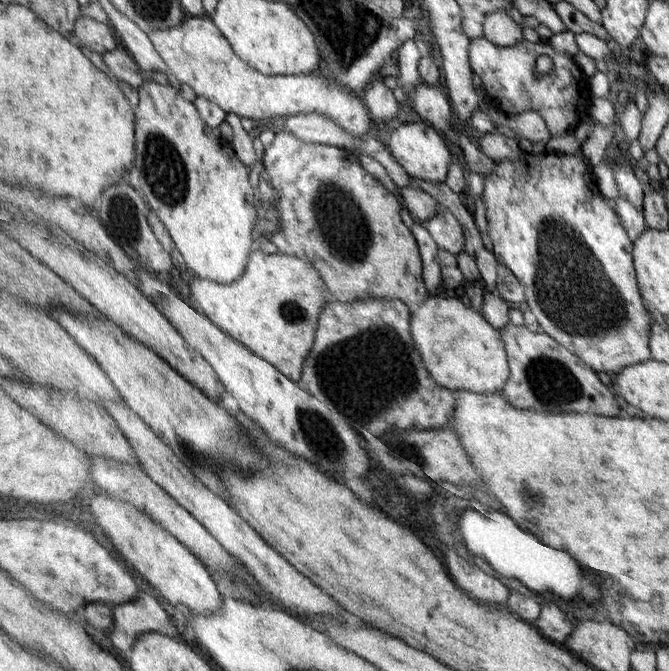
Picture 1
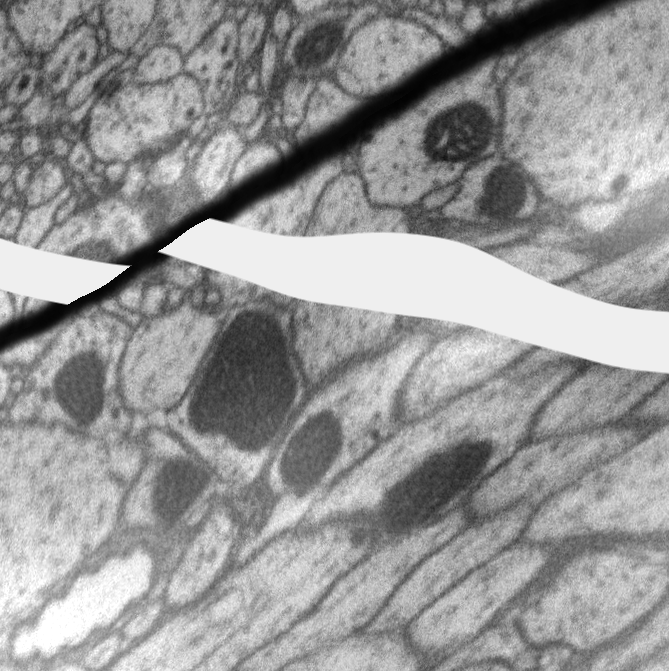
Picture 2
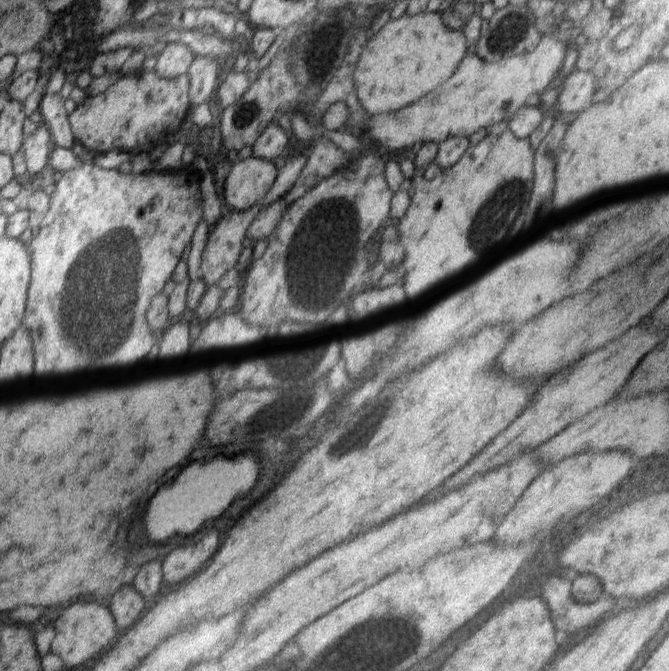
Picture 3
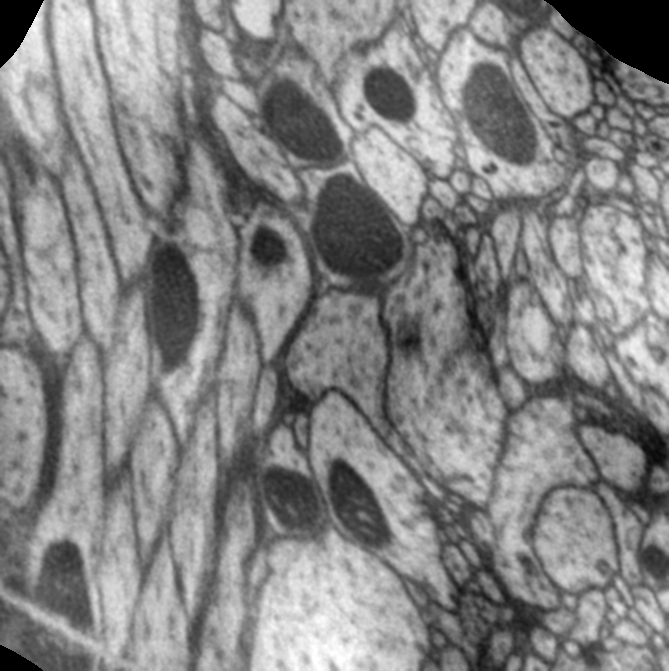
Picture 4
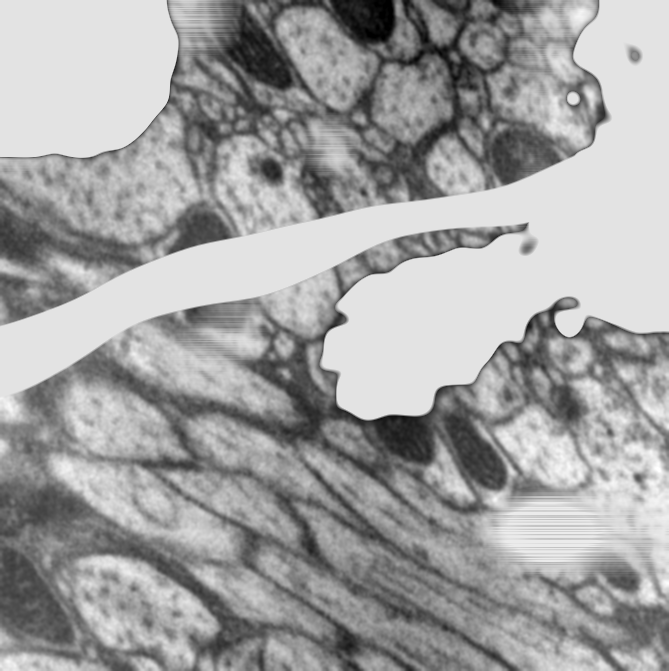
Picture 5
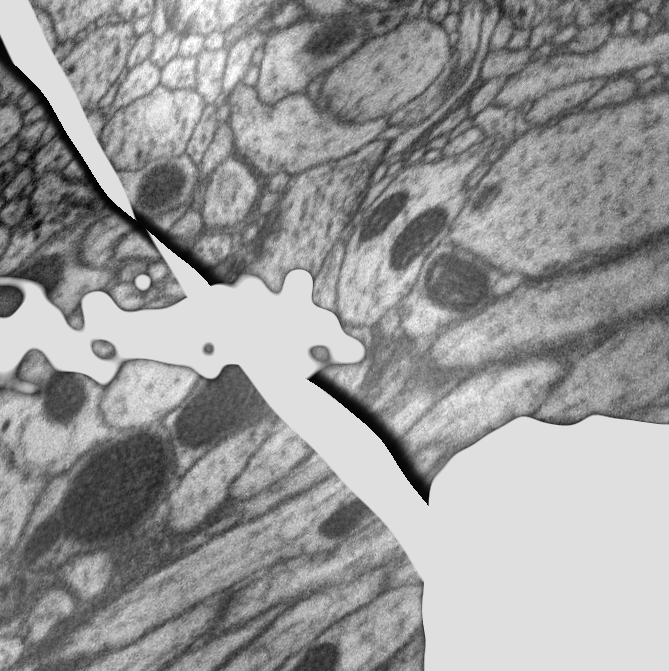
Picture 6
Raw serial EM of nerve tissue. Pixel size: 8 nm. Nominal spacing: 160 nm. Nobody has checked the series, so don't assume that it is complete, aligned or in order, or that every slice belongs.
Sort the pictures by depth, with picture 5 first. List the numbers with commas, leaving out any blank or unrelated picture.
5, 6, 4, 2, 1, 3

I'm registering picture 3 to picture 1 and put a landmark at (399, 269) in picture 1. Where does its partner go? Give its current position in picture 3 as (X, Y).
(262, 302)

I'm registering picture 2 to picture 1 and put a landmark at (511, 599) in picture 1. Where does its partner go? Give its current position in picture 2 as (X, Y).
(160, 616)

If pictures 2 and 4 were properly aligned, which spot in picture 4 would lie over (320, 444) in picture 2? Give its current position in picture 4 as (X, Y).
(265, 287)

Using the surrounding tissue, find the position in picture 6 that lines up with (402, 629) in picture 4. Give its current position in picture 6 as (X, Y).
(550, 145)

